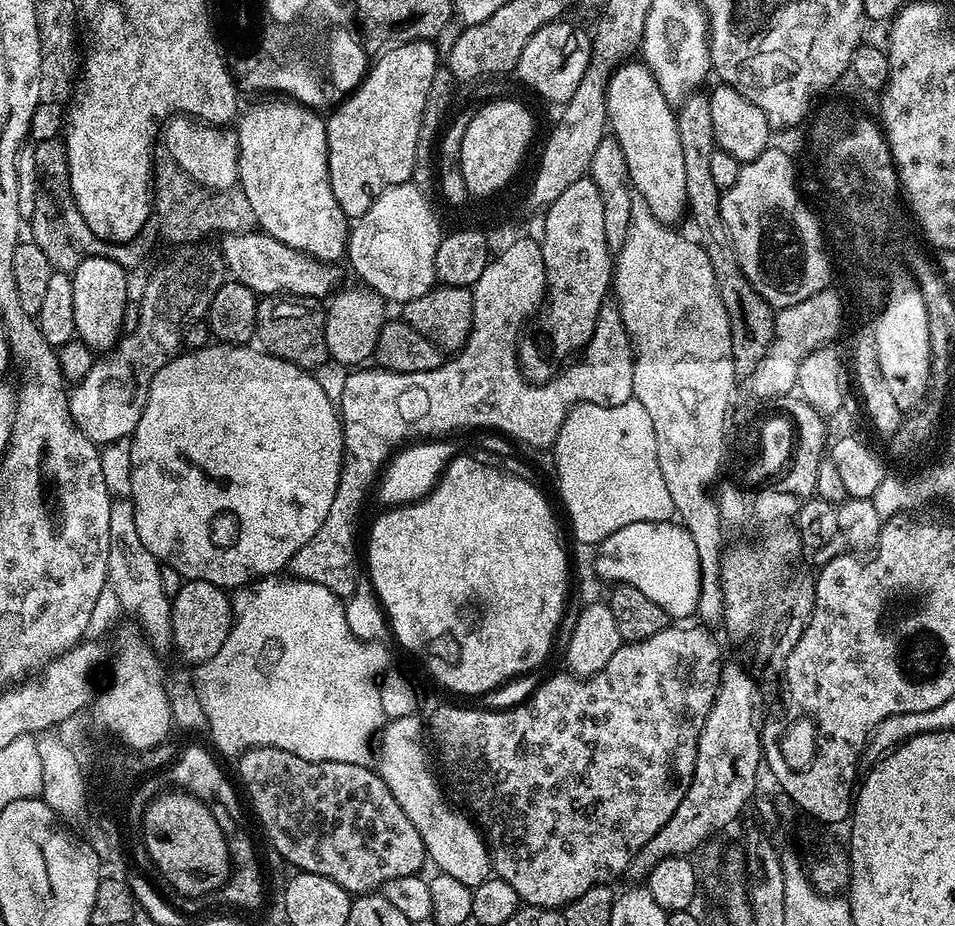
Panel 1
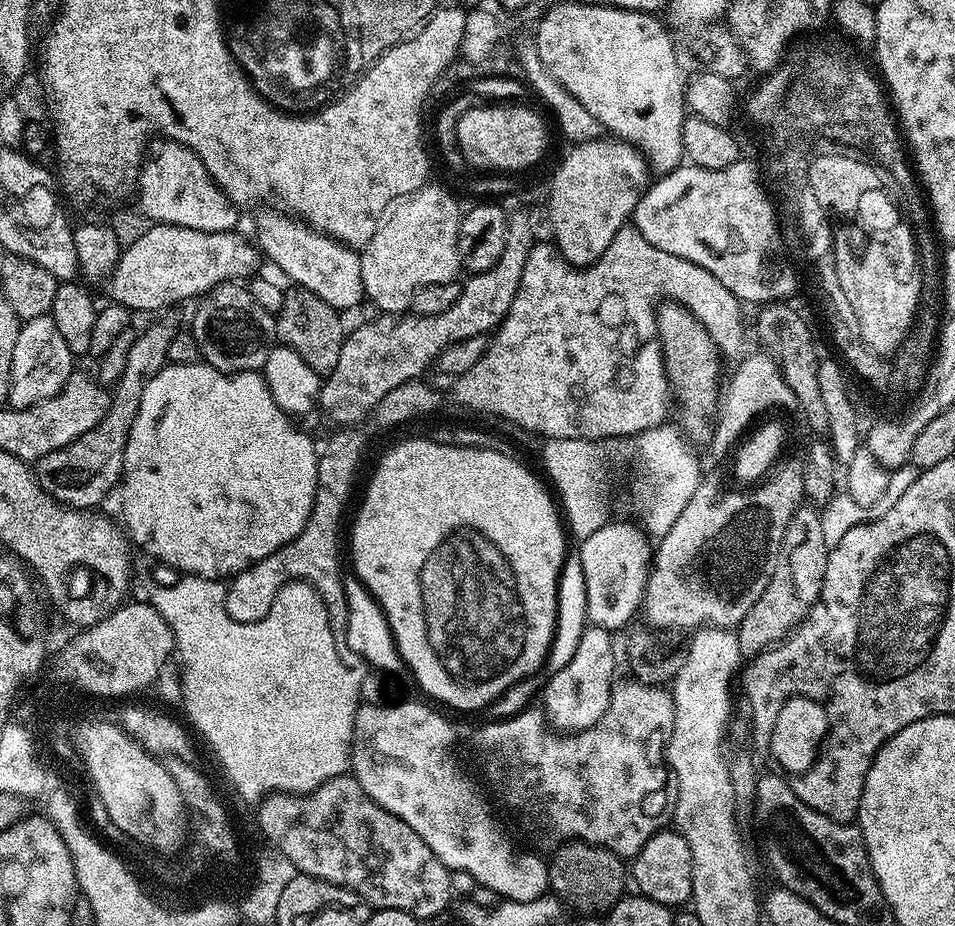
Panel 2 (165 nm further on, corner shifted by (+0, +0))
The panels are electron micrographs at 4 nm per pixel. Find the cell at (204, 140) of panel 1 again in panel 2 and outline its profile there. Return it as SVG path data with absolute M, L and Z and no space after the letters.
M164 142L152 161L145 163L138 173L139 211L158 224L186 226L203 232L231 232L240 216L237 205L216 185L204 161L191 147Z

